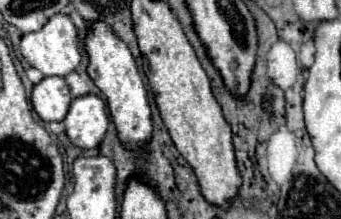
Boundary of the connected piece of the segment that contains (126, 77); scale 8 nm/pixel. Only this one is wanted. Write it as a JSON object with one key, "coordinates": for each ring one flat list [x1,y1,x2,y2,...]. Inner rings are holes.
{"coordinates":[[98,20,88,26,84,38,84,50,88,52,88,76,92,82,104,92,110,116,118,128,118,136,130,148,138,148,152,136,152,120,150,120,150,106,146,98,146,88,136,68,136,62,122,38,118,38,110,24]]}

